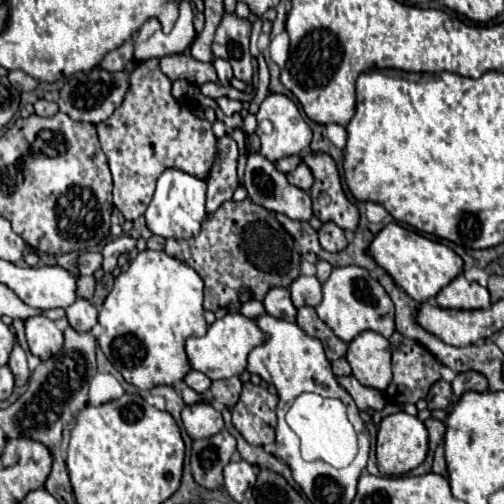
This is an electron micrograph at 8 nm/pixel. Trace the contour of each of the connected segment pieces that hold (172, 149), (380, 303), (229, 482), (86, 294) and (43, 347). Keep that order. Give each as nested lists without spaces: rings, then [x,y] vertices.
[[[159,59],[137,63],[129,83],[121,107],[97,125],[97,133],[113,175],[113,203],[125,219],[133,221],[145,213],[155,191],[155,181],[167,167],[207,177],[217,153],[217,137],[209,121],[193,115],[193,105],[177,103],[171,97],[171,79],[161,73]]]
[[[335,267],[329,275],[329,279],[323,283],[323,301],[317,305],[317,315],[323,319],[333,333],[343,339],[351,341],[361,331],[377,331],[383,337],[391,337],[395,331],[395,309],[393,301],[385,293],[385,289],[379,285],[379,281],[369,277],[369,271],[363,267]]]
[[[243,459],[229,461],[225,471],[223,471],[223,475],[225,475],[225,489],[227,489],[227,493],[235,501],[239,501],[239,503],[243,501],[245,491],[255,485],[255,469],[247,461],[243,461]]]
[[[95,273],[95,275],[89,275],[89,277],[83,277],[83,275],[77,277],[77,295],[83,297],[83,299],[91,299],[99,275],[101,275],[101,273]]]
[[[35,315],[25,319],[25,335],[31,353],[39,355],[41,359],[49,359],[63,345],[63,333],[45,315]]]

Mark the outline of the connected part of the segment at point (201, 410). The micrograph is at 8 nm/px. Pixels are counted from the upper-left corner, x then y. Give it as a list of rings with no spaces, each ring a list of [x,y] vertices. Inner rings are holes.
[[[197,401],[193,405],[185,405],[181,419],[183,419],[185,431],[193,439],[205,439],[223,429],[223,417],[213,407],[211,401]]]

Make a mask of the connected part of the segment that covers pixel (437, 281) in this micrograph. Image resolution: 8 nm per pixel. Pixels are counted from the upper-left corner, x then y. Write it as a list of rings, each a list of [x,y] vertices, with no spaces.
[[[395,221],[387,223],[375,235],[375,241],[371,243],[371,255],[377,261],[377,265],[389,273],[395,285],[399,285],[411,299],[419,303],[427,301],[429,297],[435,297],[463,269],[463,261],[455,251],[451,251],[443,243],[431,241],[411,229],[405,229]]]

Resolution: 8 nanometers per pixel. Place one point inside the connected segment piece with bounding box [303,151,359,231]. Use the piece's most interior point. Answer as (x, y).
(329, 202)

